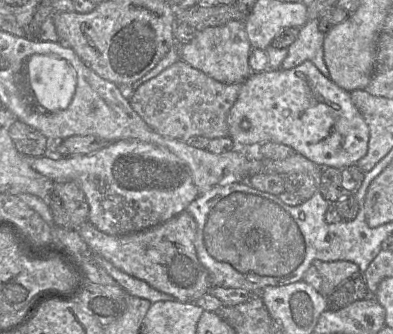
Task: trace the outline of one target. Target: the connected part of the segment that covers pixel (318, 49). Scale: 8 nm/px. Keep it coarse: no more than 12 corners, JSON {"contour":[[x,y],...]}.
{"contour":[[308,19],[280,69],[305,61],[326,77],[325,35],[319,19]]}

